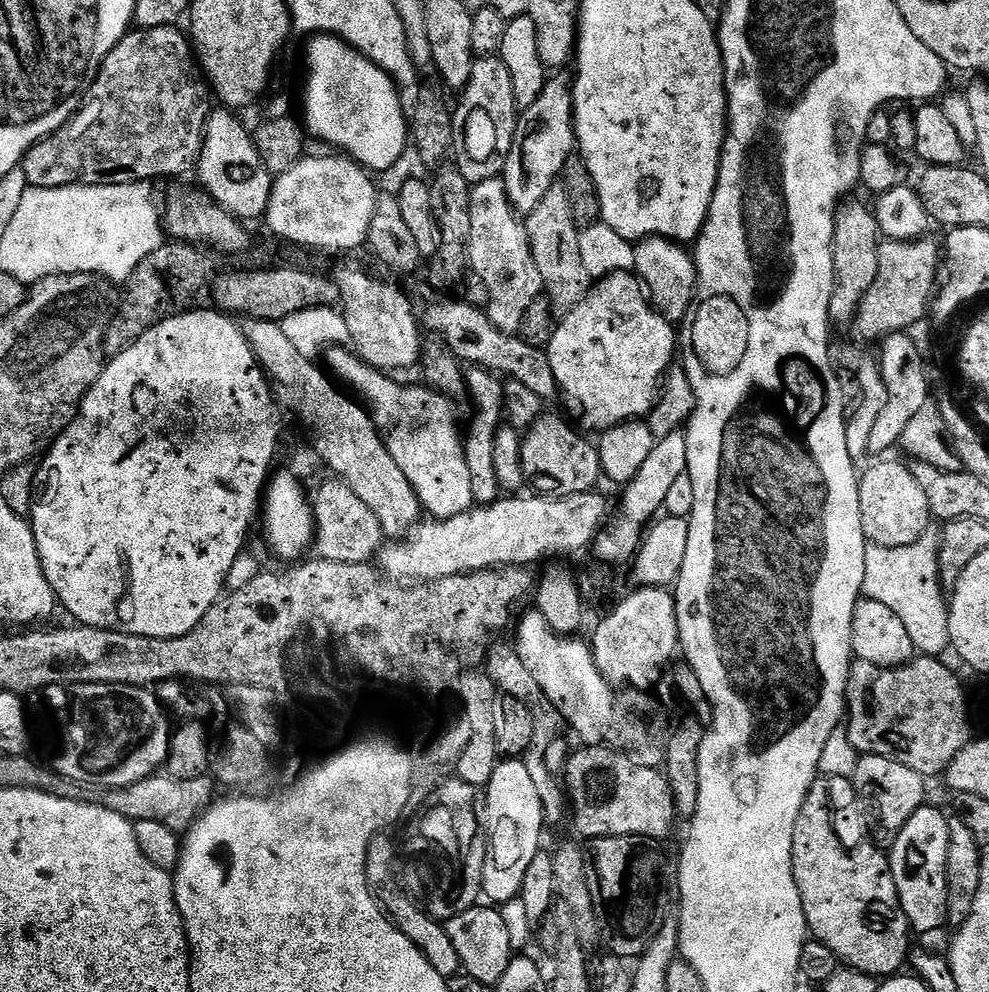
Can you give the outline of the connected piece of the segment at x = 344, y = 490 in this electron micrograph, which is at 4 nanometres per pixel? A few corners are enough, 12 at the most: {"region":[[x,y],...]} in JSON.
{"region":[[342,481],[311,497],[319,559],[366,564],[386,537]]}

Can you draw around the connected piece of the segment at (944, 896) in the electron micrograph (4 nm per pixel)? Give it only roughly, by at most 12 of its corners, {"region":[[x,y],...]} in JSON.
{"region":[[916,811],[890,871],[913,933],[945,927],[948,821]]}

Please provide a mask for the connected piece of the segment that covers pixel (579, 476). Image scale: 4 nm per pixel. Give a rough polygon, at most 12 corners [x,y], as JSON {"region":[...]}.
{"region":[[541,418],[520,442],[524,478],[539,495],[601,483],[593,441]]}

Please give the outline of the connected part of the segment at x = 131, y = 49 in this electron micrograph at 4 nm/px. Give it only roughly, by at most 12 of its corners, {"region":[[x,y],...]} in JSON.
{"region":[[176,26],[129,31],[33,188],[191,173],[210,88]]}

